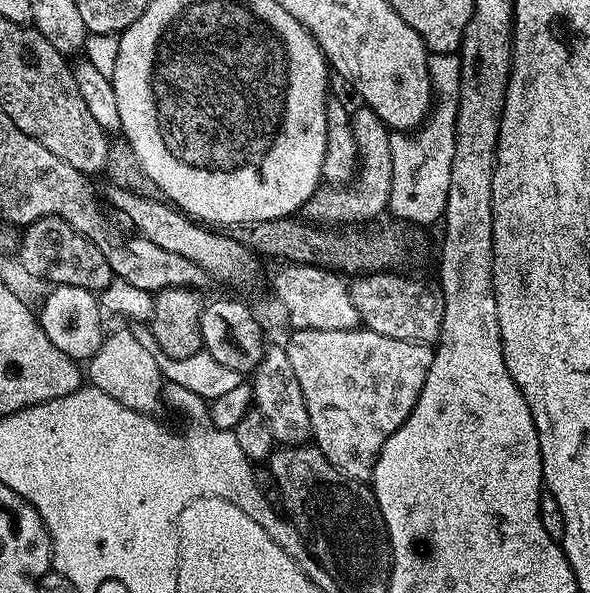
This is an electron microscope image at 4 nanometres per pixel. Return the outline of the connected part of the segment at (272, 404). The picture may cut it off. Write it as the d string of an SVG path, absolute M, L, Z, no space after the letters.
M282 344L270 345L262 350L253 370L253 405L265 415L265 423L269 423L269 431L273 431L280 446L302 445L311 441L311 424L305 397L301 395L301 383L297 383L297 375L293 375L286 348Z

